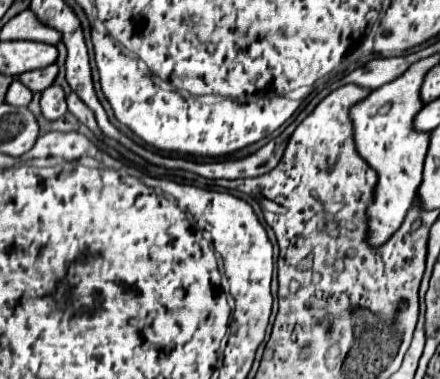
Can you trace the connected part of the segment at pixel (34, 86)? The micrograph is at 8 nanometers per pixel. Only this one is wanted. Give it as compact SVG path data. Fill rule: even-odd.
M53 64L53 66L47 66L47 68L41 68L41 70L31 70L31 72L25 72L19 76L21 82L25 82L25 86L29 86L29 90L33 92L43 92L45 88L49 88L55 78L59 74L59 66Z

